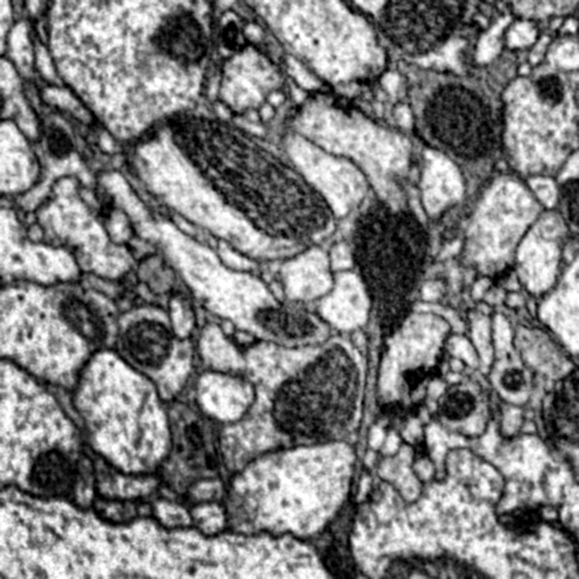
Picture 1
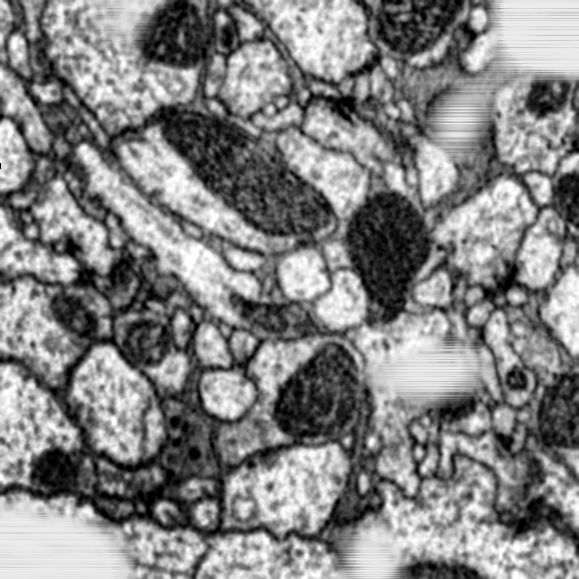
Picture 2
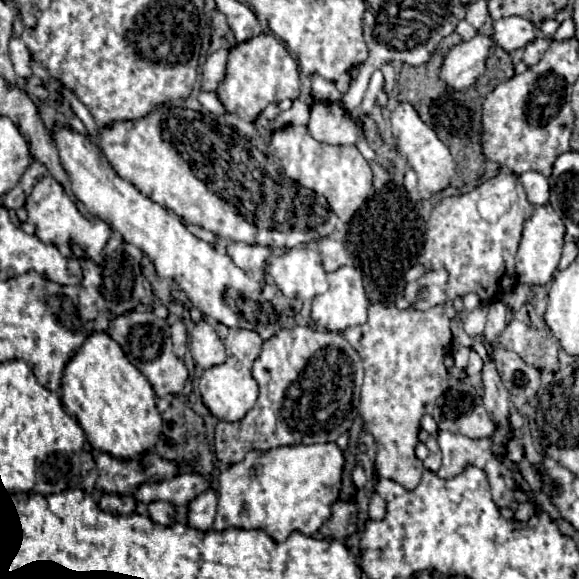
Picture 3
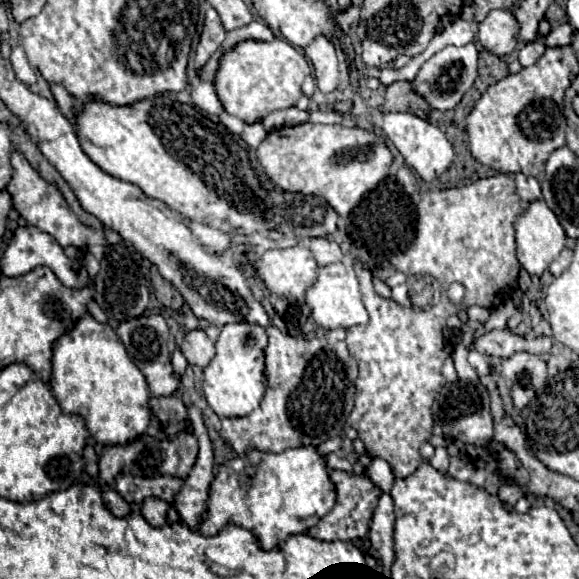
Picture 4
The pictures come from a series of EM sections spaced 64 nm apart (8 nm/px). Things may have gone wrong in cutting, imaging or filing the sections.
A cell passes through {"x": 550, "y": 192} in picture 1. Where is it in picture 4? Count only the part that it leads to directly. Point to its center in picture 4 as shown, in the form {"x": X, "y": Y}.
{"x": 528, "y": 189}

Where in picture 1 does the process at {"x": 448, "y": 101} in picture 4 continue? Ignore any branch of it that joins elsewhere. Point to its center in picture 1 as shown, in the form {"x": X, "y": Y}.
{"x": 490, "y": 44}

